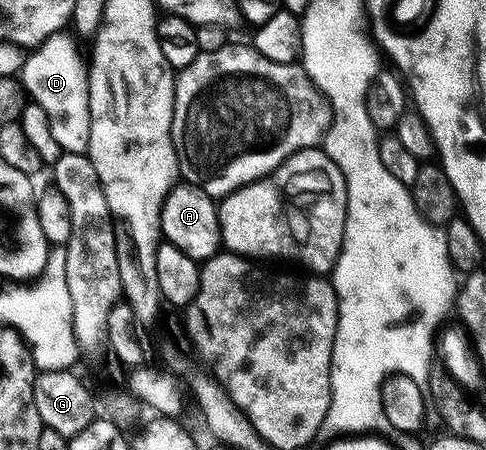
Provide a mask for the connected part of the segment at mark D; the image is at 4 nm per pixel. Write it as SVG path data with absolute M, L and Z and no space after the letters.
M59 32L46 39L33 52L25 55L20 71L20 85L29 101L42 108L56 136L56 144L67 154L86 154L90 139L90 109L88 108L88 68L78 56L75 39Z

